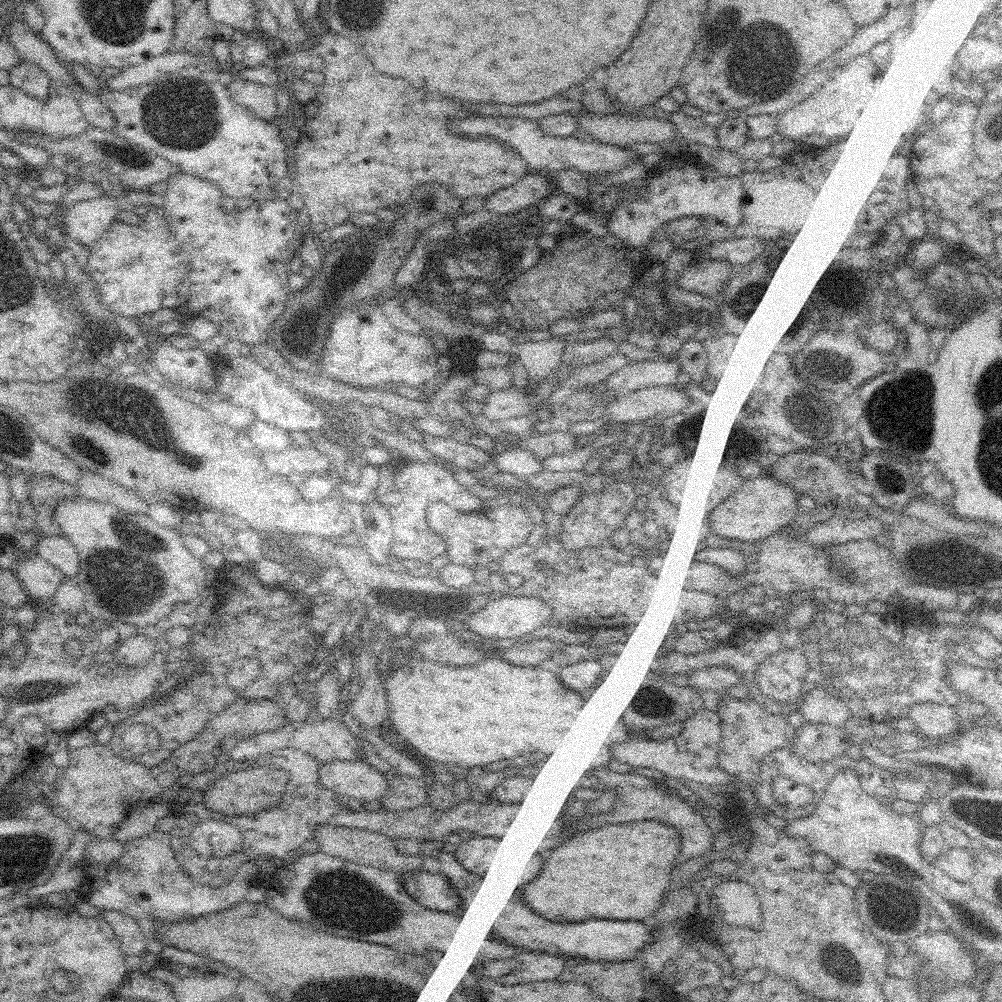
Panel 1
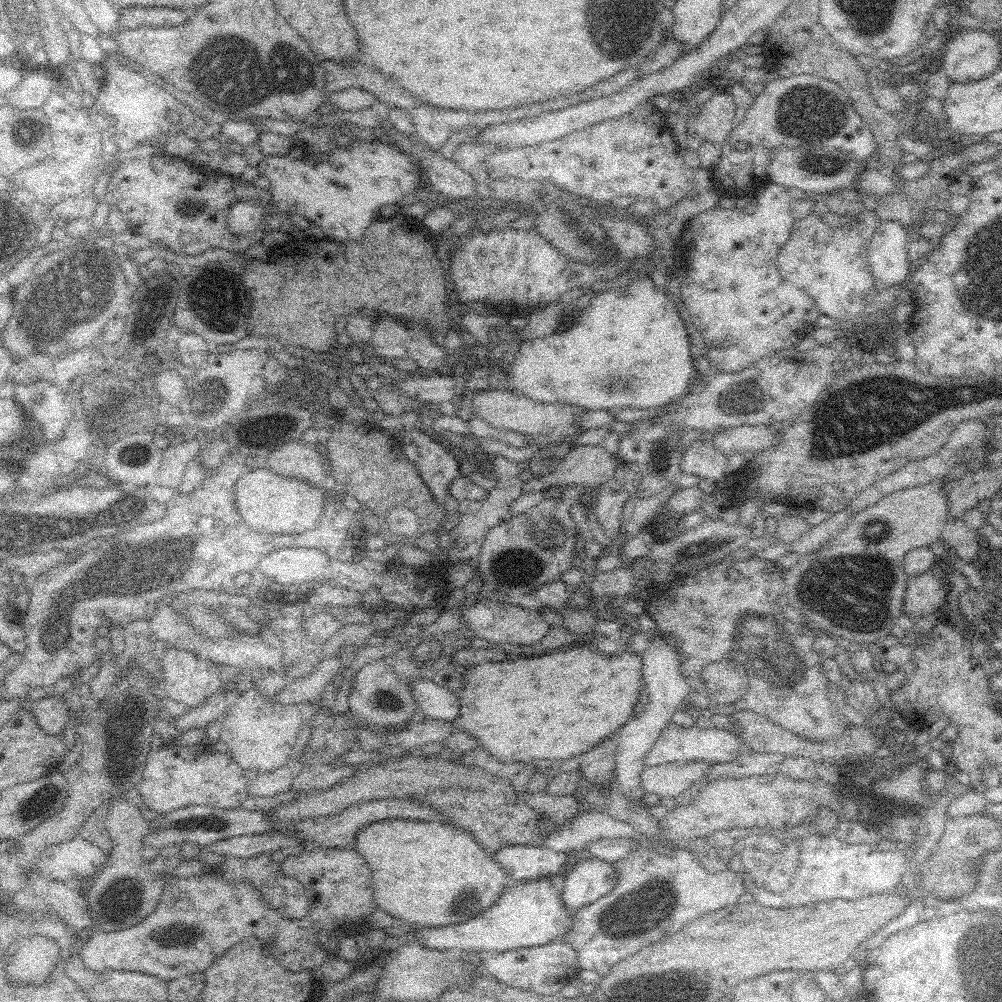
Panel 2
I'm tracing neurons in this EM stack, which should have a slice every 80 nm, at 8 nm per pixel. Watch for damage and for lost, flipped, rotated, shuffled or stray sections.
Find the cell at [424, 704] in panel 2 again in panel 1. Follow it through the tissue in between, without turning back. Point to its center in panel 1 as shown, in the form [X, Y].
[580, 677]

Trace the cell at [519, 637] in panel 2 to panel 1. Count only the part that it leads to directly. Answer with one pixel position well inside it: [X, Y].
[515, 617]

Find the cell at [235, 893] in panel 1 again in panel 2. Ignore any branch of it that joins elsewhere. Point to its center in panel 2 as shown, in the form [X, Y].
[830, 870]

